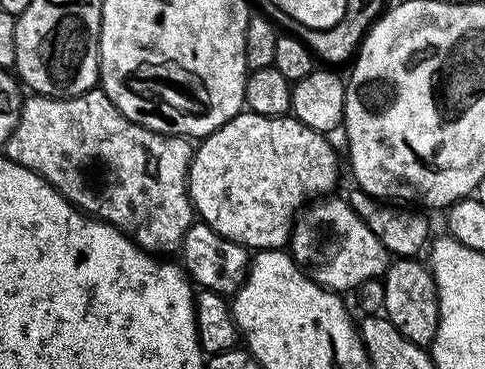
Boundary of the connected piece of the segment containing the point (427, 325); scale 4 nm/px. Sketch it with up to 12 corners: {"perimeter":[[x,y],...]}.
{"perimeter":[[391,260],[381,312],[429,347],[440,323],[429,264]]}

